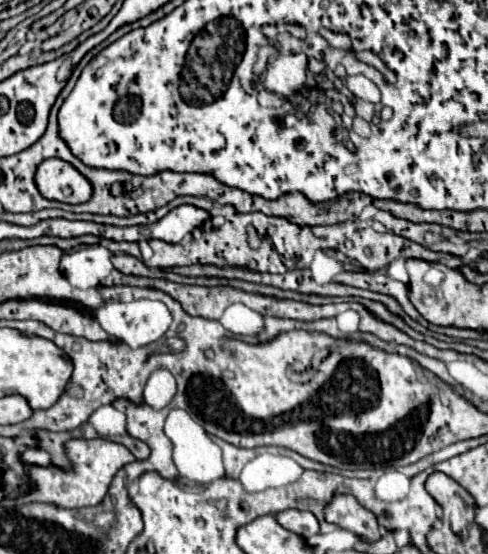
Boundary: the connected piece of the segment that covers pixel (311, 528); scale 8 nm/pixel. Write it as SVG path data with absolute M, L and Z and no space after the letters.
M286 509L286 511L282 511L282 513L276 515L276 521L284 529L288 529L288 531L300 535L300 537L310 537L310 535L316 535L320 531L318 519L310 511Z

